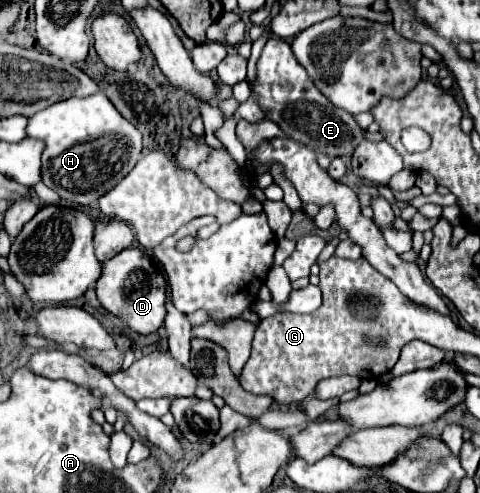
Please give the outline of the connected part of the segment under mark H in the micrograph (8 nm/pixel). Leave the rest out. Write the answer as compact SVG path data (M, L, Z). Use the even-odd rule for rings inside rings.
M99 91L91 97L59 101L29 119L27 135L47 143L43 151L43 183L73 205L93 205L119 183L139 161L143 137Z

